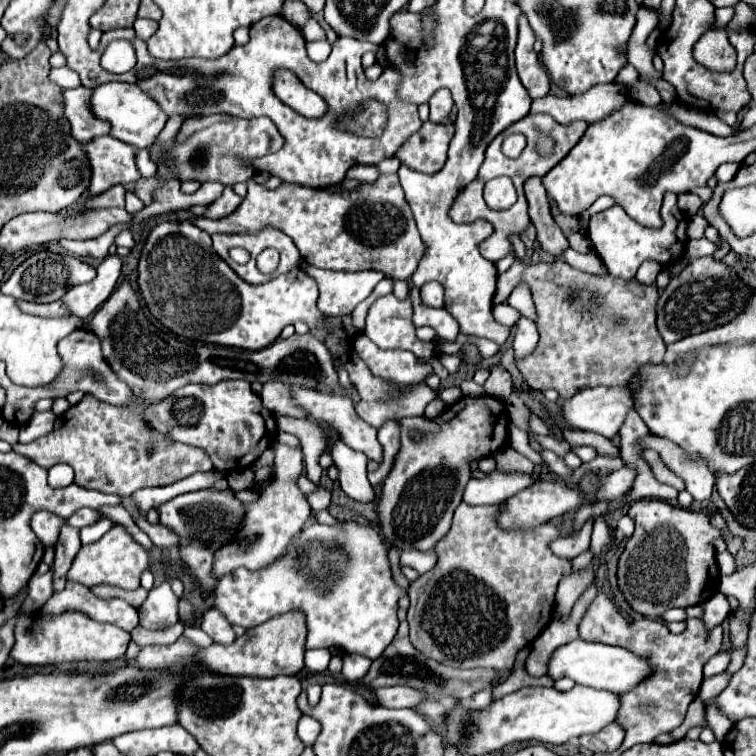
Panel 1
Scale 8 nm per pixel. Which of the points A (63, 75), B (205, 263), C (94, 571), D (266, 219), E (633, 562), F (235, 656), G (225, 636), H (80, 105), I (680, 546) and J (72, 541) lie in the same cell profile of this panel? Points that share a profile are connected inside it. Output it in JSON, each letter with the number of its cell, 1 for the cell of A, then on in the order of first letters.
{"A":1,"B":2,"C":3,"D":4,"E":5,"F":6,"G":7,"H":8,"I":5,"J":9}

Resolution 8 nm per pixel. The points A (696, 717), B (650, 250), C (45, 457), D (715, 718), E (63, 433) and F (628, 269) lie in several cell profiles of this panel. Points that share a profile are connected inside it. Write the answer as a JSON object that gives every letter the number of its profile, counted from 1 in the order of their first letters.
{"A":1,"B":2,"C":3,"D":4,"E":3,"F":2}

